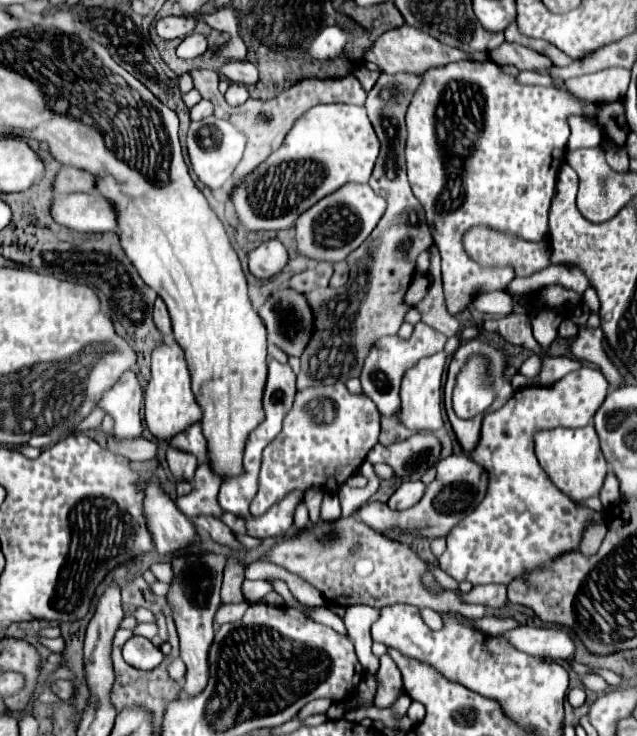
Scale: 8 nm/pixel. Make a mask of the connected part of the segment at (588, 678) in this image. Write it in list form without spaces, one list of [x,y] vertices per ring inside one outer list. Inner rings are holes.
[[[585,675],[583,683],[585,683],[587,689],[599,689],[599,691],[601,689],[609,689],[609,683],[603,677],[599,677],[599,675]]]

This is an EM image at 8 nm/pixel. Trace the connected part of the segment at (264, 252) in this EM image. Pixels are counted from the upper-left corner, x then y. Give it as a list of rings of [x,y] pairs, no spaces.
[[[277,239],[261,243],[257,249],[249,251],[249,271],[257,279],[271,279],[285,265],[287,265],[287,249]]]

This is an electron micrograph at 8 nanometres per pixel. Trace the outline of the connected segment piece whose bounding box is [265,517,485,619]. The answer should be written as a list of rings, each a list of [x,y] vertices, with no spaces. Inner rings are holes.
[[[341,517],[333,523],[321,521],[311,529],[303,529],[291,537],[285,537],[275,543],[265,559],[303,577],[307,583],[317,587],[333,605],[339,603],[341,607],[349,607],[355,603],[365,603],[381,609],[385,605],[407,603],[419,609],[429,607],[439,613],[457,611],[468,619],[479,619],[485,615],[483,605],[465,605],[451,591],[445,591],[439,597],[431,595],[421,585],[421,575],[427,571],[427,565],[423,565],[417,553],[403,543],[389,541],[355,517]]]

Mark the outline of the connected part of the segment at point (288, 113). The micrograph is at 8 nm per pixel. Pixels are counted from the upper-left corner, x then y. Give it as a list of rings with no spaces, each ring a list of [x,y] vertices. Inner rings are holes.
[[[345,75],[345,77],[327,77],[327,79],[317,79],[317,77],[307,77],[301,79],[297,83],[293,83],[289,89],[285,89],[283,93],[279,93],[273,99],[247,99],[241,107],[229,107],[225,101],[213,103],[215,111],[213,115],[225,121],[231,121],[235,127],[239,127],[245,137],[247,137],[247,147],[243,153],[243,159],[239,161],[237,169],[233,171],[231,177],[231,187],[229,193],[241,185],[243,177],[251,175],[275,149],[281,147],[287,131],[293,127],[295,119],[301,117],[309,107],[319,105],[319,103],[353,103],[353,105],[364,105],[367,93],[363,93],[359,81],[355,79],[354,75]]]

